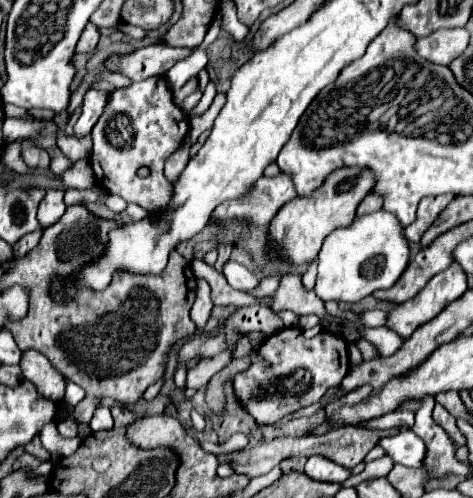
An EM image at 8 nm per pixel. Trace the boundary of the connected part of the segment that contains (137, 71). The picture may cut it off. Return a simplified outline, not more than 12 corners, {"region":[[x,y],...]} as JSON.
{"region":[[167,44],[111,56],[107,68],[133,82],[161,76],[191,54]]}

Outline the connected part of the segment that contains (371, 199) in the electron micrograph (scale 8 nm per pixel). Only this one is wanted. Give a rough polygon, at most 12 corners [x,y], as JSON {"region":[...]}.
{"region":[[367,194],[357,214],[375,212],[383,206],[379,194]]}

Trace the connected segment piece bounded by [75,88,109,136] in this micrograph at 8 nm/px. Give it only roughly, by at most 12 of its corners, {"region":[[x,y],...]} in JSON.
{"region":[[91,88],[83,98],[83,114],[75,136],[91,132],[103,114],[109,92]]}

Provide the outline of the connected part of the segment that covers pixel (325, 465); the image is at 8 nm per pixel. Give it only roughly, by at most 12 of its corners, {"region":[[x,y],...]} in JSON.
{"region":[[311,456],[305,474],[319,482],[345,482],[351,472]]}

